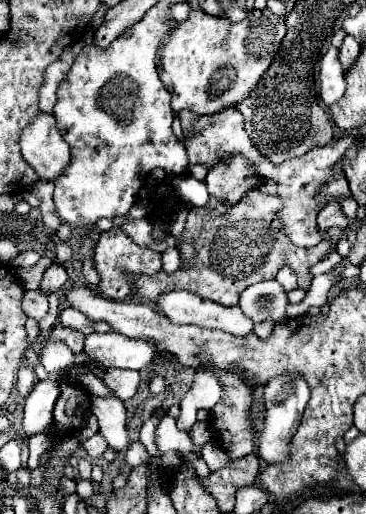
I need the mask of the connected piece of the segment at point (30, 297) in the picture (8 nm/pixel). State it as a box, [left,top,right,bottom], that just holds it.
[22,290,48,320]

